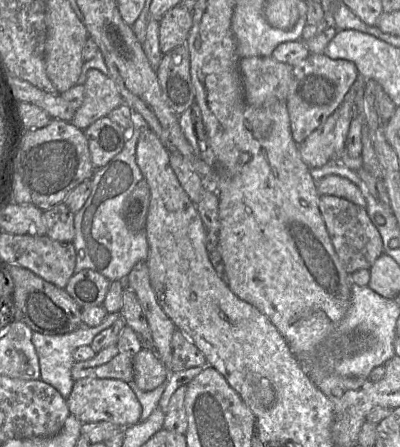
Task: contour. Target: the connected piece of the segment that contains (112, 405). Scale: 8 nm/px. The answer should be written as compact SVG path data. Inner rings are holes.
M84 378L74 381L66 402L70 413L82 423L108 421L124 429L140 422L141 404L129 384L121 380Z

